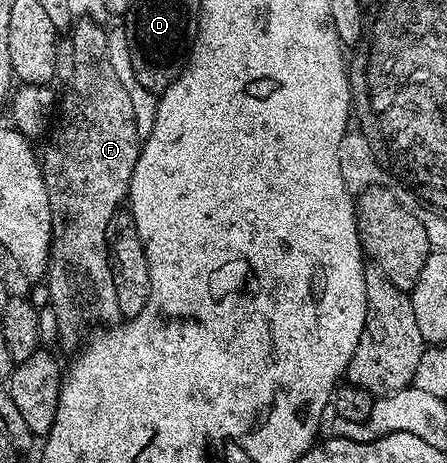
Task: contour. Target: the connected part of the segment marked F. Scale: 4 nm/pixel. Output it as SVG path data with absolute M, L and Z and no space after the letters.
M92 19L77 20L70 30L70 40L74 47L74 75L70 82L72 90L65 95L61 105L59 102L58 116L51 130L52 138L48 141L48 150L42 153L42 166L49 193L50 215L53 216L46 274L48 301L56 316L56 329L60 332L61 343L66 348L75 350L93 327L121 320L118 295L114 292L112 263L108 255L108 224L117 209L125 204L130 179L134 175L134 163L138 163L142 148L142 139L134 123L134 107L130 104L130 95L126 95L126 87L118 83L118 75L114 75L114 67L110 67L105 26L100 26L100 23Z

